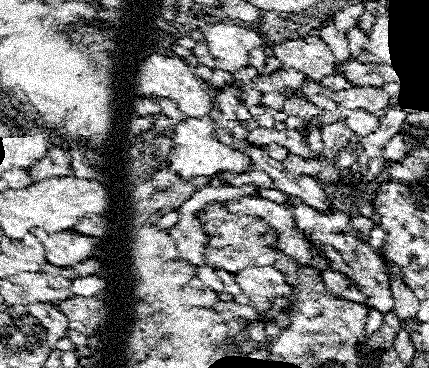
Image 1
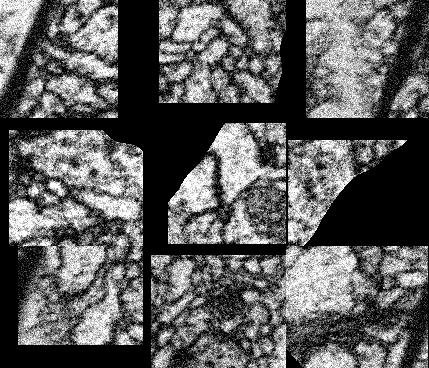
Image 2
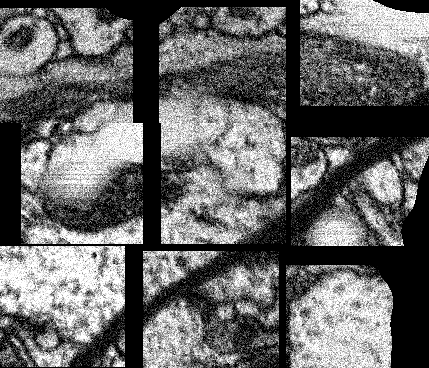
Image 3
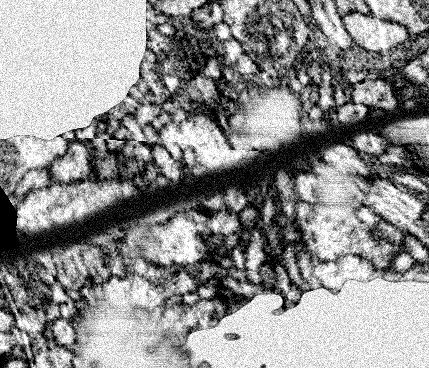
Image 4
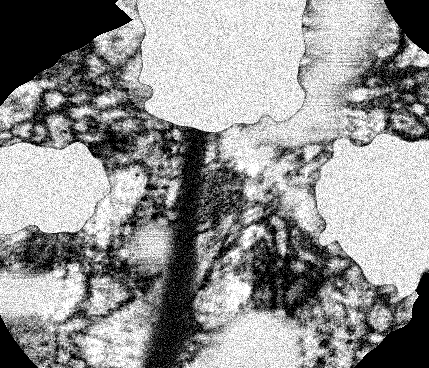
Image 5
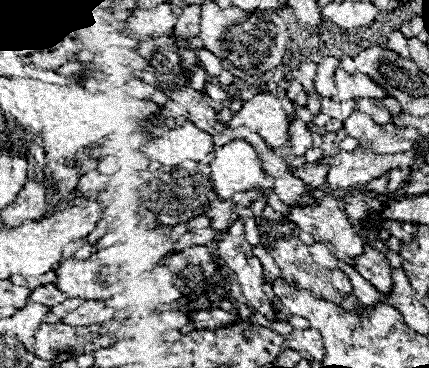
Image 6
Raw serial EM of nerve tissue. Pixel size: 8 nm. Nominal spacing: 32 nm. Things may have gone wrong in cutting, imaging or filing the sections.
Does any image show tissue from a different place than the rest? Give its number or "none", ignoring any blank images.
3

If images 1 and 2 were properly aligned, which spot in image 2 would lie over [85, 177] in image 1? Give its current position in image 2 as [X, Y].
[399, 338]

